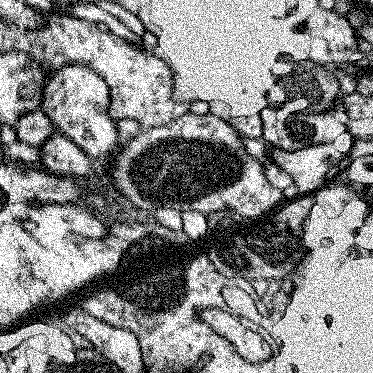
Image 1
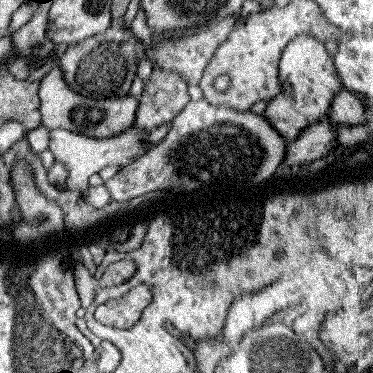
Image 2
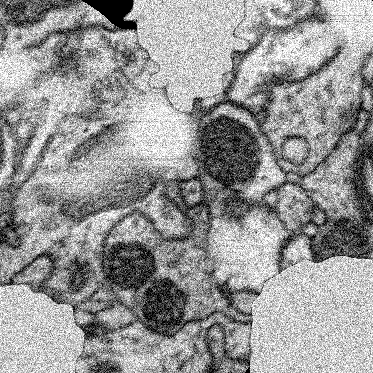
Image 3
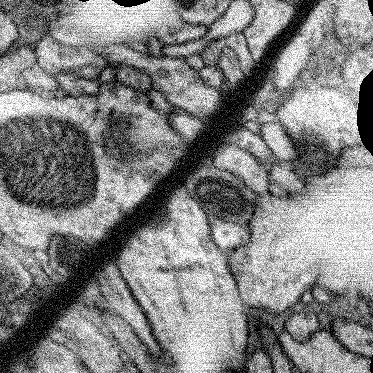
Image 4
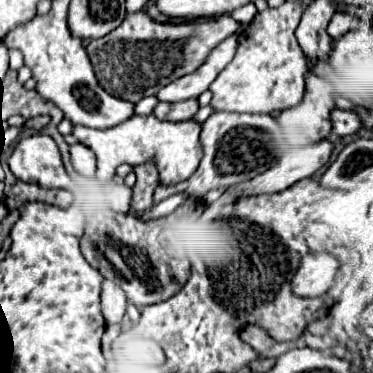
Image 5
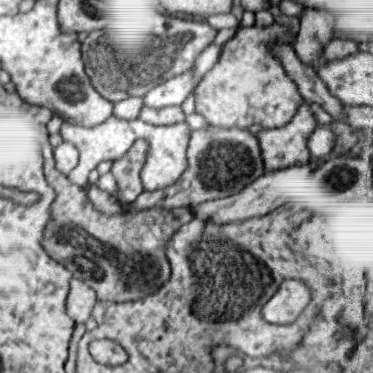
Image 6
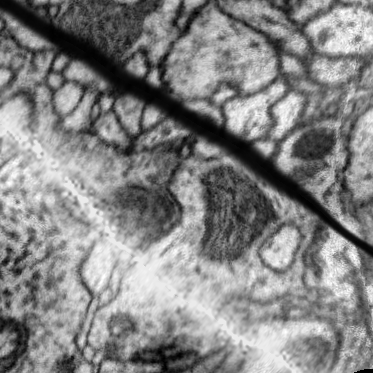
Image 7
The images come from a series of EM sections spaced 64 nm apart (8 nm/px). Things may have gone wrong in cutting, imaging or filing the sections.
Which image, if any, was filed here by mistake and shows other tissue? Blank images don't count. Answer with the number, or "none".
4

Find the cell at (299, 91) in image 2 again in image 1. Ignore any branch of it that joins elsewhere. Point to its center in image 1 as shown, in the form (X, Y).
(78, 102)

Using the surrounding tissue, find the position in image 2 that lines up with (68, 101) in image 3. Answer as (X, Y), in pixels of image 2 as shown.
(304, 269)

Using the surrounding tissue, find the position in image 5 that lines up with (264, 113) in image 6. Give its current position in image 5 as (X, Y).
(280, 96)

